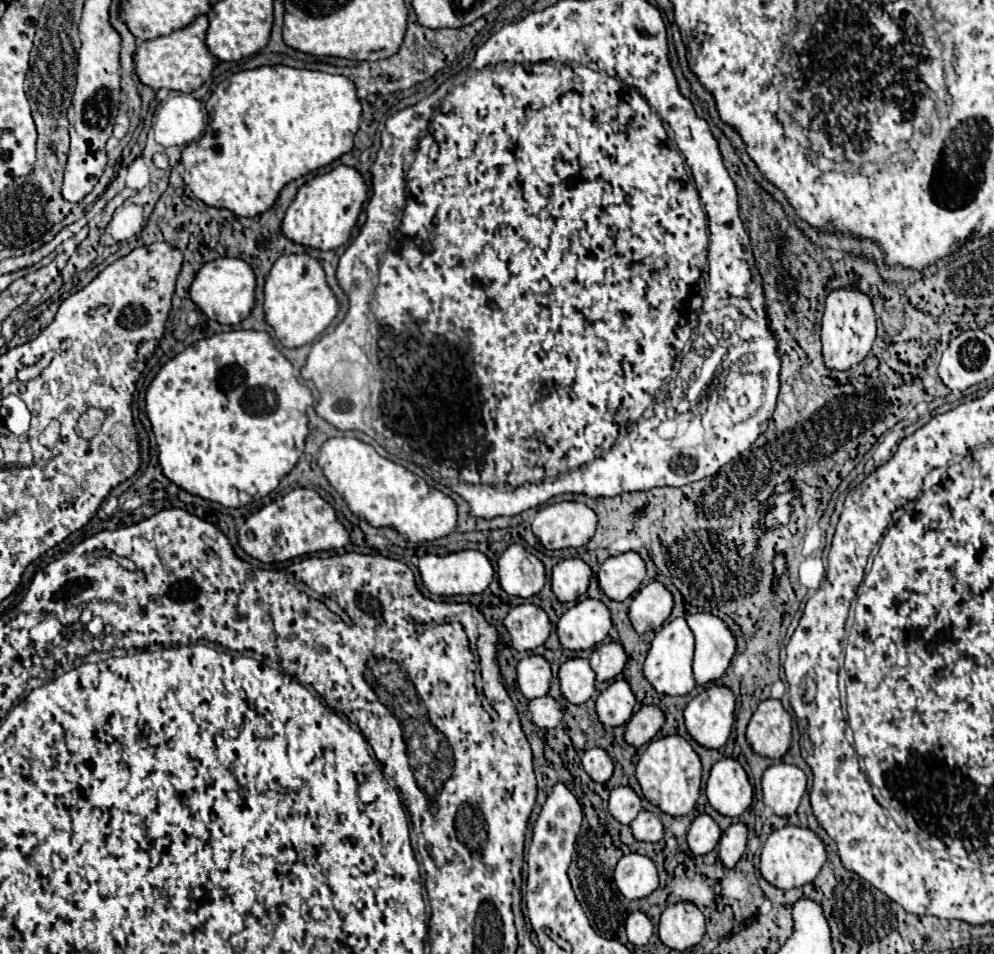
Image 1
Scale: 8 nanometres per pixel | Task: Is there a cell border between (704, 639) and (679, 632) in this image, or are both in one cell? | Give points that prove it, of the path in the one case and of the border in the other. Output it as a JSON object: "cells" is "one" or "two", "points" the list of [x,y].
{"cells":"two","points":[[686,618],[687,622],[689,623],[689,628],[691,628],[693,634],[695,635],[695,649],[692,669],[695,675],[696,685],[698,687]]}

